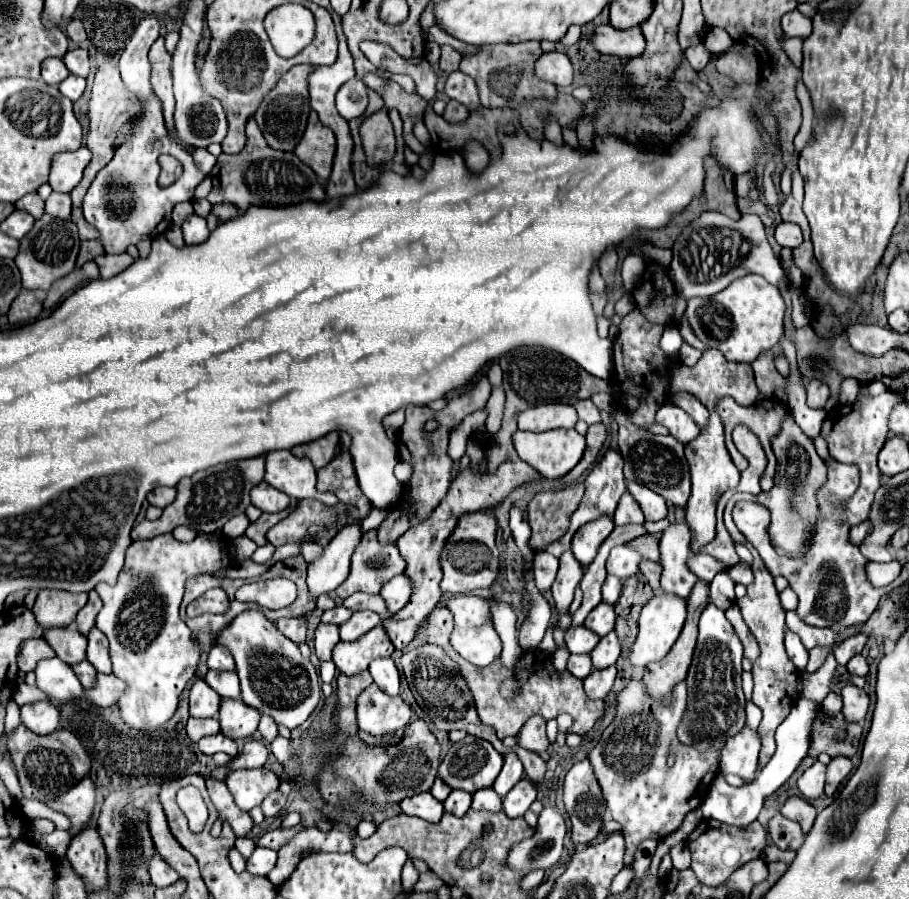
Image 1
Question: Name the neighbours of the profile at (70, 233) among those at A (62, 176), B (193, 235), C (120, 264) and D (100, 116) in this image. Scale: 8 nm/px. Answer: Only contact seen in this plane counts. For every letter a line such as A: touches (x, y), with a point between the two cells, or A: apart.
A: apart
B: apart
C: apart
D: touches (77, 229)

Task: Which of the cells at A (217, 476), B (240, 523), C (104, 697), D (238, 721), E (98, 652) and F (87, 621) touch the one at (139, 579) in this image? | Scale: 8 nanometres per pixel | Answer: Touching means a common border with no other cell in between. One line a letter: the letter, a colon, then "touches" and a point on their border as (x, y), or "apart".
A: touches (153, 537)
B: touches (225, 535)
C: touches (125, 682)
D: apart
E: touches (108, 645)
F: touches (101, 605)

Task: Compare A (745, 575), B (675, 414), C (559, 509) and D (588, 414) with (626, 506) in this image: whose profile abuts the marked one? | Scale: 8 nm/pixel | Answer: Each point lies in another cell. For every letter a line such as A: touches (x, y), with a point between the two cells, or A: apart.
A: apart
B: apart
C: apart
D: apart

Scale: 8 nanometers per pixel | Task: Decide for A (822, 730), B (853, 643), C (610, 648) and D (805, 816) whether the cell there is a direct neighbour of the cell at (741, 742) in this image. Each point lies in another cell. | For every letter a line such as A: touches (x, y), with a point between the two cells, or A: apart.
A: apart
B: apart
C: apart
D: apart

